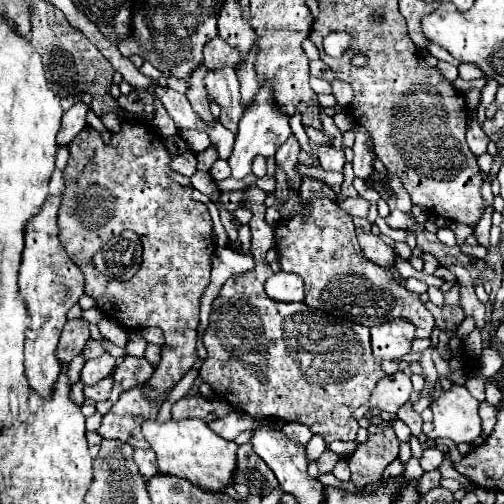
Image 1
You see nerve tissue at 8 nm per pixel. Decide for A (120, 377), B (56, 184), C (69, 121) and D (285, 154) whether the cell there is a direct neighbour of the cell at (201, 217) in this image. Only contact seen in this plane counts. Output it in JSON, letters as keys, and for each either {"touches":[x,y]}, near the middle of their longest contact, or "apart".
{"A":{"touches":[151,376]},"B":{"touches":[64,181]},"C":{"touches":[76,135]},"D":"apart"}

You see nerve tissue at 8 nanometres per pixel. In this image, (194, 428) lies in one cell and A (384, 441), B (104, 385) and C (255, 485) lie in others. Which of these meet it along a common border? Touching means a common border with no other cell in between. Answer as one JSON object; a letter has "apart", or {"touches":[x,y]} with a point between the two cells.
{"A":"apart","B":"apart","C":{"touches":[235,464]}}

